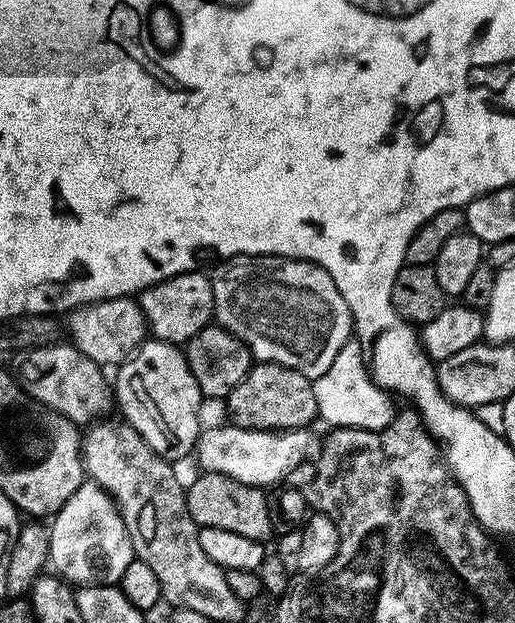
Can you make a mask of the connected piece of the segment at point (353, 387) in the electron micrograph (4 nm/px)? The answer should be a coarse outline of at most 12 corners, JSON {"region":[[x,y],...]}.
{"region":[[341,347],[312,381],[331,428],[384,429],[397,415],[375,385],[365,348]]}

